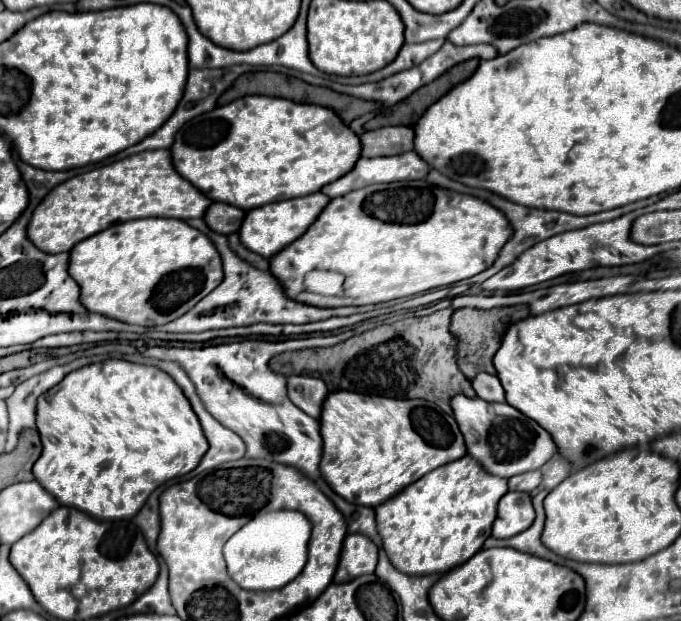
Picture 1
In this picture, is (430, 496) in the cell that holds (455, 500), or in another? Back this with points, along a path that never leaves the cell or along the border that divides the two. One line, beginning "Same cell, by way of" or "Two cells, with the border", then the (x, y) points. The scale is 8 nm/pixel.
Same cell, by way of (456, 508), (436, 509), (420, 501)

